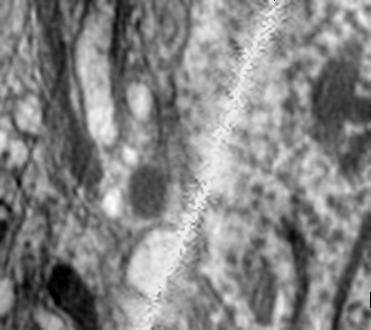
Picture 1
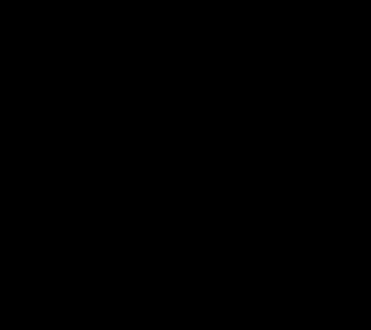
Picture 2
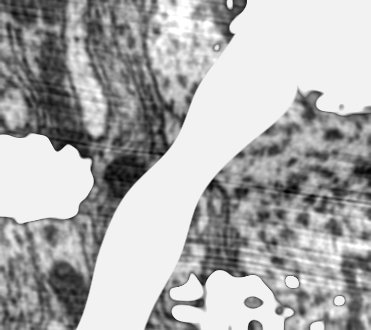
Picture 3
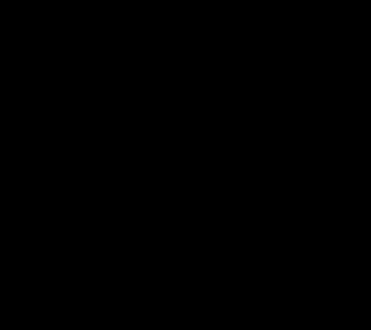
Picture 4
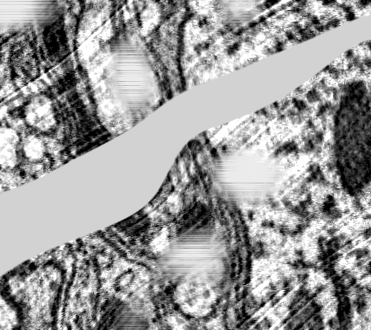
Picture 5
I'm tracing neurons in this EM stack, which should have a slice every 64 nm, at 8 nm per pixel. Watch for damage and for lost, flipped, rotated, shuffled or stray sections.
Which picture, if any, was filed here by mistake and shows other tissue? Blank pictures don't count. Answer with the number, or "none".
none

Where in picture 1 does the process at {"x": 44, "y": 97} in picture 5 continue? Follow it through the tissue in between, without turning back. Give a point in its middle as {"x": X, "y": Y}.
{"x": 29, "y": 118}

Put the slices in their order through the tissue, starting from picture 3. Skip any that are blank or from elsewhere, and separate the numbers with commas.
3, 1, 5

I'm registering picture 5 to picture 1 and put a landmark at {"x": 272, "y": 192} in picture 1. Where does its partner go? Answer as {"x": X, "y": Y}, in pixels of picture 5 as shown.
{"x": 309, "y": 234}

